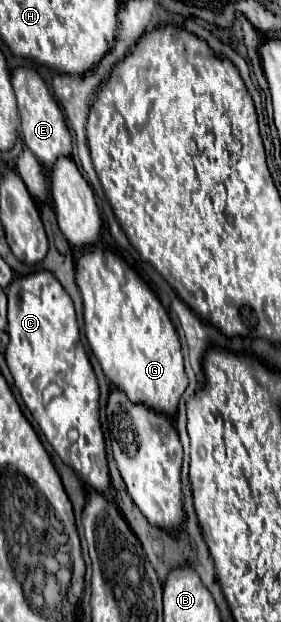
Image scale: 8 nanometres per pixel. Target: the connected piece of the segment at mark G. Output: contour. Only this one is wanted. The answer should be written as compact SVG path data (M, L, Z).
M87 250L77 260L77 286L85 306L85 334L105 376L119 390L125 390L133 404L145 404L155 412L175 416L179 398L187 388L185 364L177 330L159 298L139 280L131 278L131 268L117 256L101 250Z

